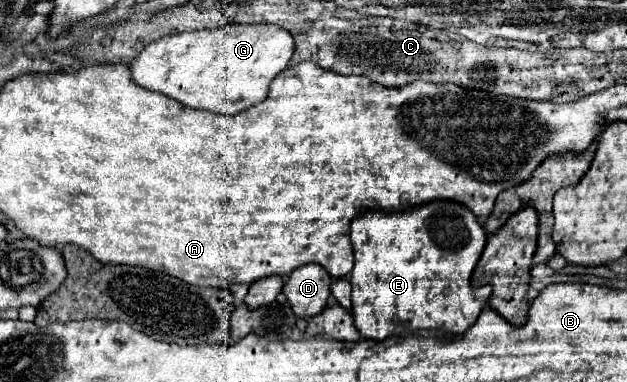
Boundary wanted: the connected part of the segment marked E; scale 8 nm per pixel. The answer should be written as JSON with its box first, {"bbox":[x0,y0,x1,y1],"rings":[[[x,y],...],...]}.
{"bbox":[351,200,491,342],"rings":[[[447,200],[429,202],[405,212],[363,212],[351,224],[351,242],[355,250],[353,284],[353,320],[365,340],[381,342],[389,336],[413,334],[415,330],[443,330],[463,334],[475,324],[491,296],[489,286],[471,286],[471,272],[485,248],[487,234],[477,218],[465,208]]]}

